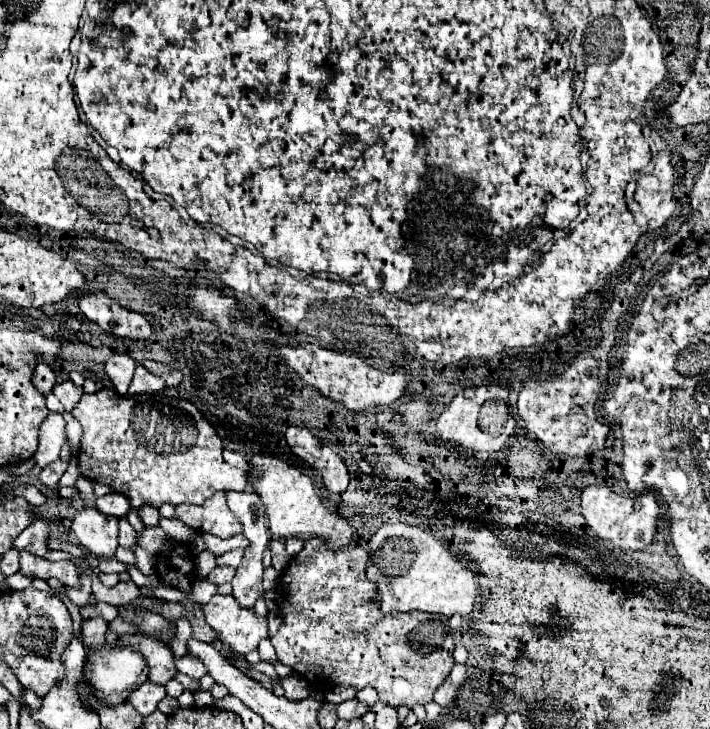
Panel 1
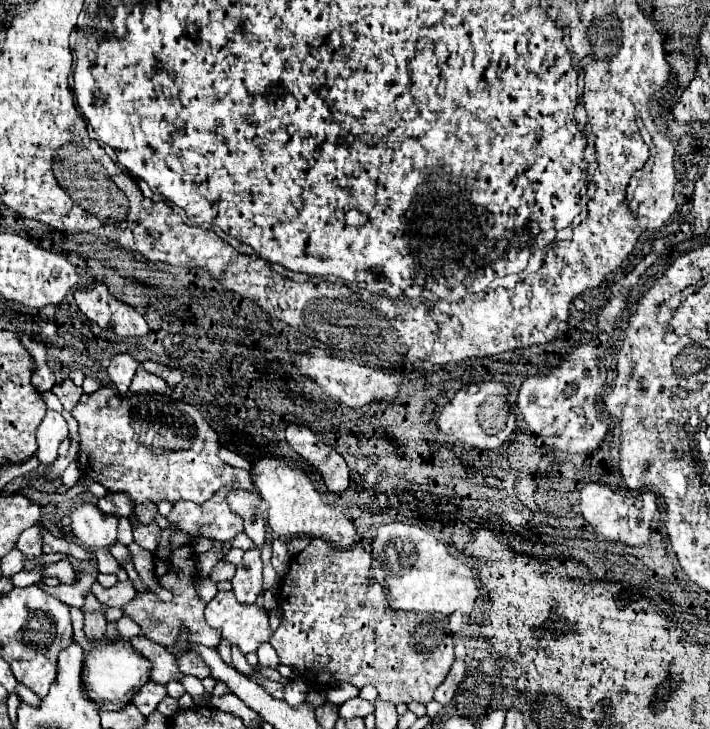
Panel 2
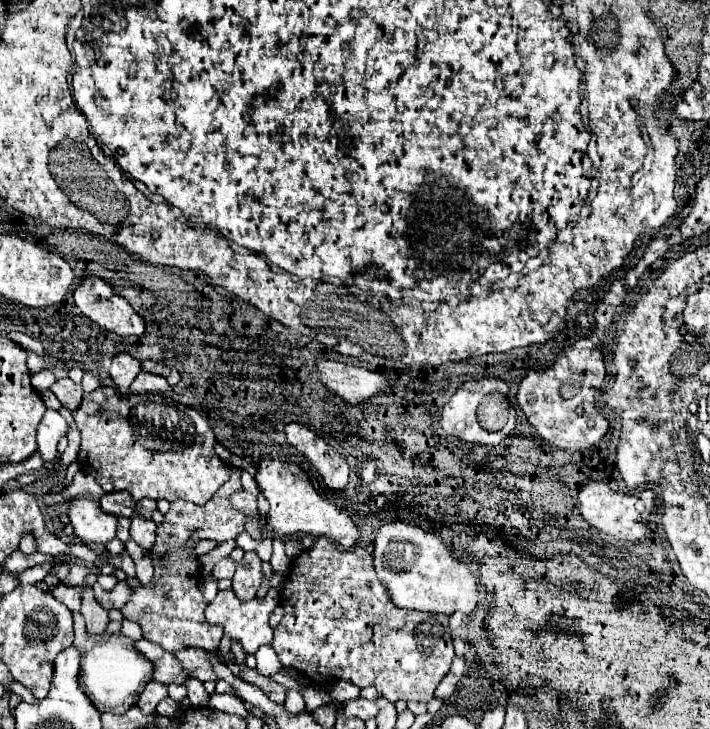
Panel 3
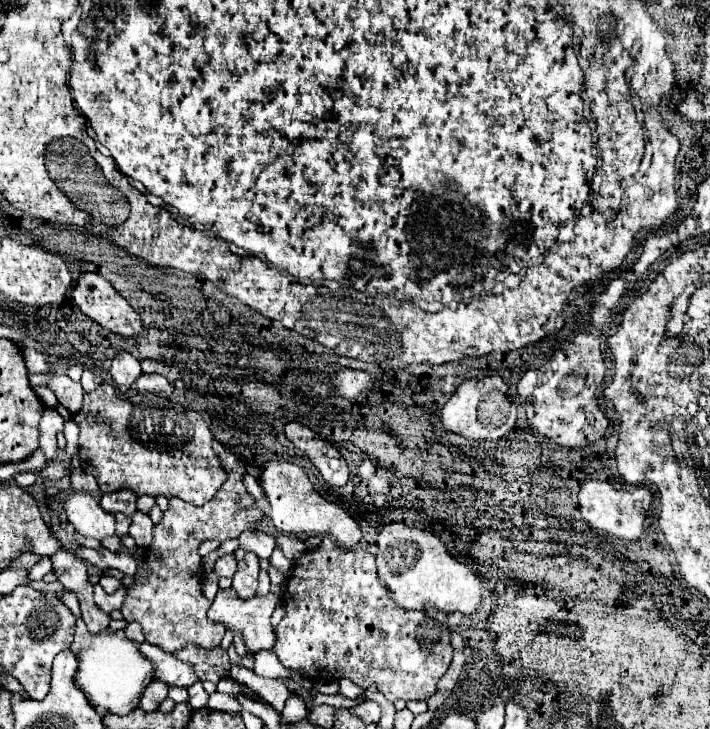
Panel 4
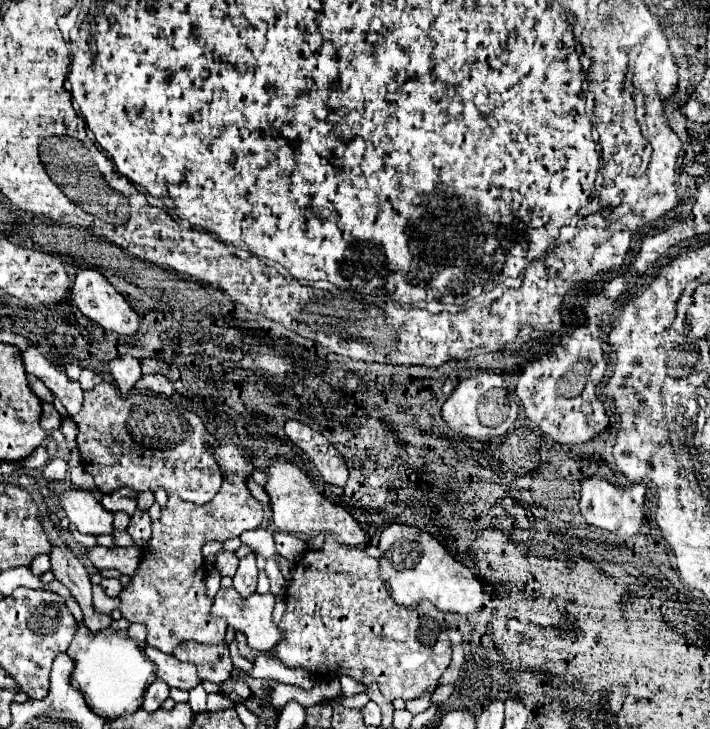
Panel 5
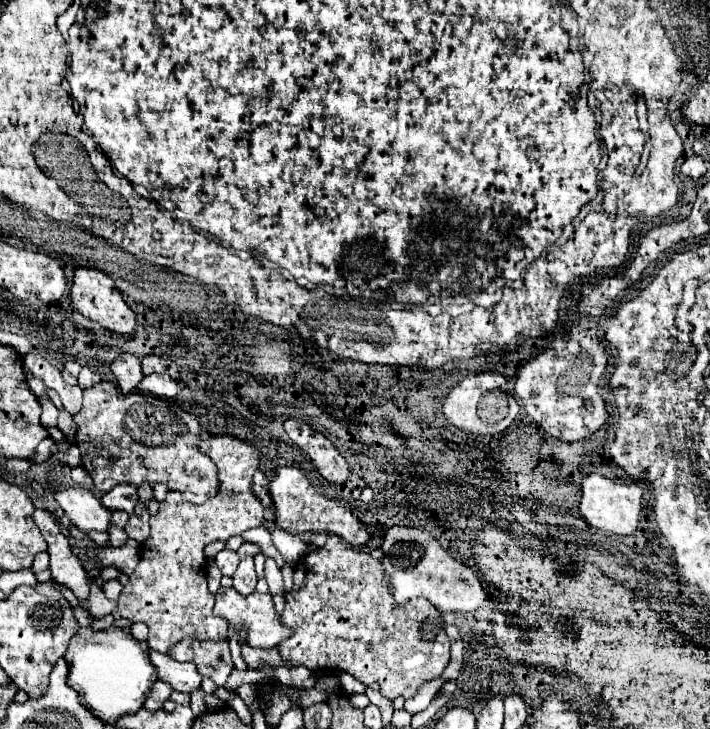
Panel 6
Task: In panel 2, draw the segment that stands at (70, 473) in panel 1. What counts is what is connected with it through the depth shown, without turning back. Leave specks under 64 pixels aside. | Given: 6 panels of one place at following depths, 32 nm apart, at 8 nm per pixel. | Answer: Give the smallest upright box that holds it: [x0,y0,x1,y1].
[62,461,81,484]

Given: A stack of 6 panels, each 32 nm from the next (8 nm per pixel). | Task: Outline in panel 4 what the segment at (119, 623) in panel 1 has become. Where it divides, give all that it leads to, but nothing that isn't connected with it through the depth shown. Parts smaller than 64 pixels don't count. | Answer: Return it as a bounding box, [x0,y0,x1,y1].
[124,622,145,642]

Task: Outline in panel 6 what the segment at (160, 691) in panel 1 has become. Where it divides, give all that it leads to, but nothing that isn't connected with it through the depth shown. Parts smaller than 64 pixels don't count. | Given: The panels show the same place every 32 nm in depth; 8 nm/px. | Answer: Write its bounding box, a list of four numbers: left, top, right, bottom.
[144,680,172,712]

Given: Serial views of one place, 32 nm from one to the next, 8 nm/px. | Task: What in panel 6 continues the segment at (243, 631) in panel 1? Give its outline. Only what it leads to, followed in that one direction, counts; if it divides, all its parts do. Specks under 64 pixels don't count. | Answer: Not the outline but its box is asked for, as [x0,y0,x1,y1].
[214,588,290,648]

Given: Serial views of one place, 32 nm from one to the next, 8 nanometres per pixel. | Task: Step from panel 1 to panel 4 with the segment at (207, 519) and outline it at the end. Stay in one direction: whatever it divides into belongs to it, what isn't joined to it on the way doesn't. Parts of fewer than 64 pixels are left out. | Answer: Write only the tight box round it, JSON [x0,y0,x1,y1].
[120,446,262,652]

